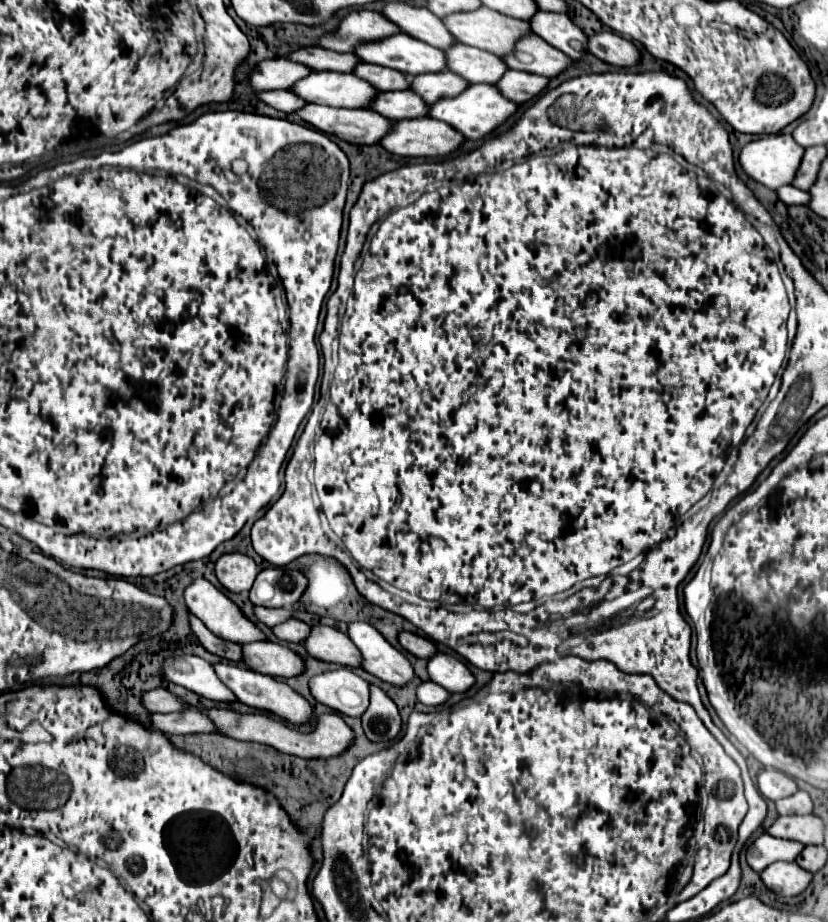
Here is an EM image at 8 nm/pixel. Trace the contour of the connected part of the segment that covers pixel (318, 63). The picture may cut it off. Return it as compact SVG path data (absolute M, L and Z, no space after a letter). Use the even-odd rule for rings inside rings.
M321 46L301 48L289 56L295 62L307 64L313 70L335 70L335 72L353 72L353 64L361 64L355 54L341 54L333 50L325 50Z

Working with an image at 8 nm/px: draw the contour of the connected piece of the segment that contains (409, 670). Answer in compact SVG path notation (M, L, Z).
M351 622L349 624L349 638L363 654L363 668L377 676L379 680L403 688L413 678L413 666L405 658L403 652L393 648L371 624L367 622Z

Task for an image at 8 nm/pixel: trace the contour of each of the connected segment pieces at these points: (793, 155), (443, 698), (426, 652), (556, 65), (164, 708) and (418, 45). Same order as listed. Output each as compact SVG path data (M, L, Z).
M773 134L749 142L741 150L739 162L753 180L777 190L793 182L803 152L791 134Z
M423 682L417 688L419 702L423 702L427 706L441 706L441 704L445 704L449 700L449 696L451 696L451 692L447 692L445 688L441 688L435 682Z
M401 632L399 642L409 654L413 654L417 658L429 660L429 658L433 658L437 654L437 648L435 648L435 644L431 640L423 638L423 636L417 636L417 634L411 634L411 632Z
M535 34L519 40L515 50L503 60L513 70L523 70L523 72L531 72L547 78L559 76L573 62L569 56L561 54L557 48L553 48L551 44L547 44Z
M155 688L143 694L143 704L149 712L177 712L181 710L181 704L185 704L185 700L181 700L167 688Z
M397 34L377 42L361 44L355 54L363 62L395 68L409 76L419 76L425 72L443 72L445 68L445 50L437 50L431 44L425 44L407 34Z

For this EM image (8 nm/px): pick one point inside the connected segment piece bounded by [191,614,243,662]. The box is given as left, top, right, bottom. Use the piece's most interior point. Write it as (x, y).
(219, 647)

